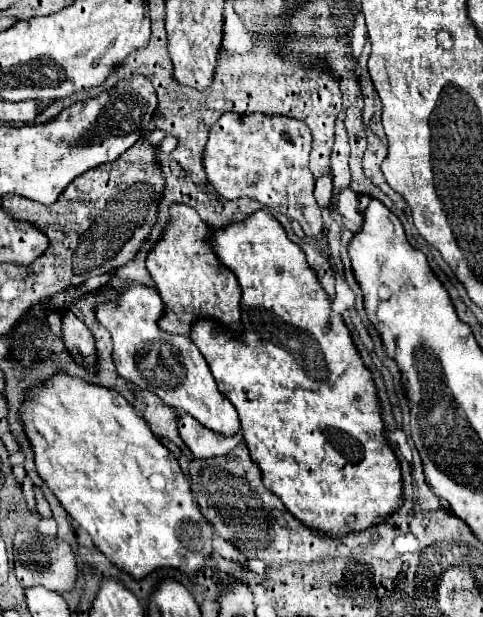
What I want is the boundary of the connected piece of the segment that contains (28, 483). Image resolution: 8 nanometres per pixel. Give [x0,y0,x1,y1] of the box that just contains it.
[22,475,37,511]

